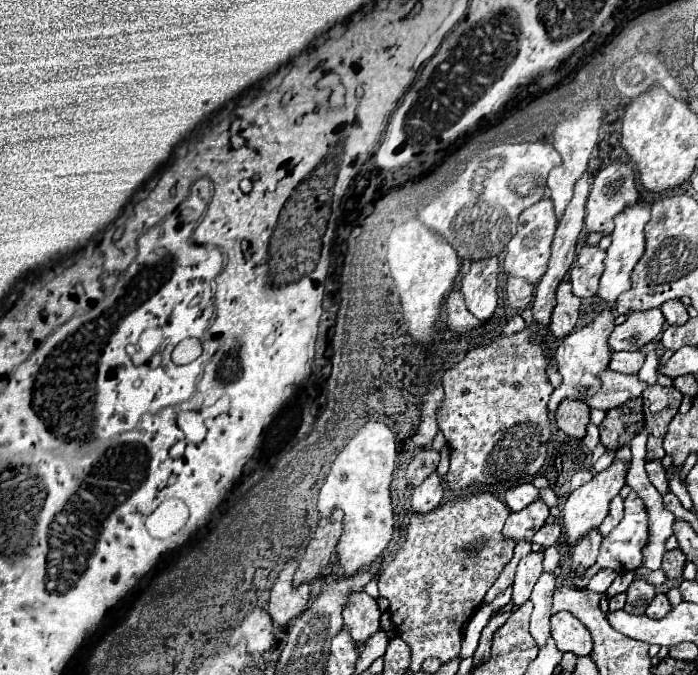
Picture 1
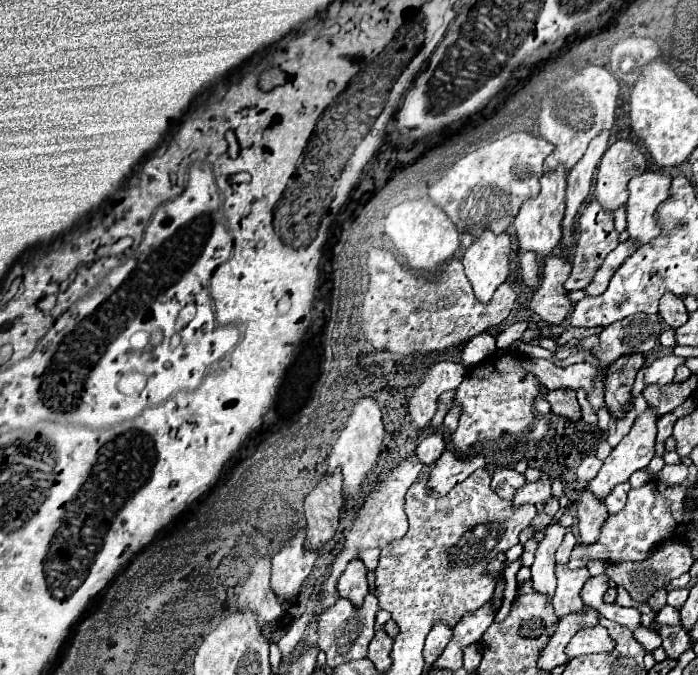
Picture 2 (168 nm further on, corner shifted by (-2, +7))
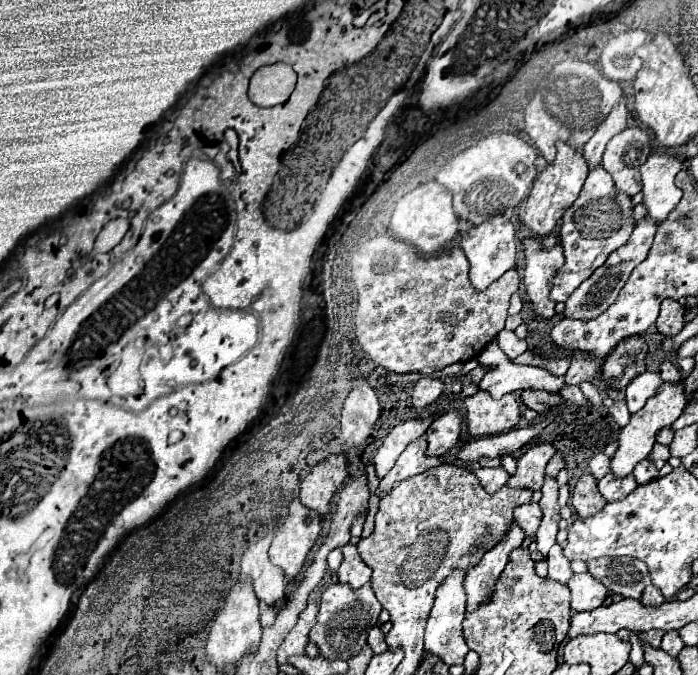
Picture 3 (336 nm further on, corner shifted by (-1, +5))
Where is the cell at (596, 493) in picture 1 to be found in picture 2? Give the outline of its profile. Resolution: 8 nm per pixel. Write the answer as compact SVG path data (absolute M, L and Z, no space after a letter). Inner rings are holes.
M647 408L643 414L639 414L639 416L635 418L635 422L633 422L631 432L629 432L629 434L613 448L613 452L605 458L603 468L599 470L597 478L593 478L591 482L587 482L587 490L591 490L597 498L605 498L605 496L611 492L611 488L615 488L615 486L621 484L621 482L627 482L633 472L645 468L645 466L651 462L651 458L655 456L657 420L659 420L659 414L657 414L657 410L653 410L653 408Z

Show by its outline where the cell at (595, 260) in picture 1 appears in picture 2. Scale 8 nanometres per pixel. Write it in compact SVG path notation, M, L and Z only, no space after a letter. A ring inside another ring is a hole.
M595 198L589 200L581 212L579 212L579 220L577 220L577 234L575 234L575 246L573 246L573 254L571 254L571 274L565 280L563 288L567 292L571 290L583 290L591 278L595 276L595 272L599 270L599 266L603 264L605 256L615 250L619 244L619 232L615 230L615 216L613 212L607 212Z

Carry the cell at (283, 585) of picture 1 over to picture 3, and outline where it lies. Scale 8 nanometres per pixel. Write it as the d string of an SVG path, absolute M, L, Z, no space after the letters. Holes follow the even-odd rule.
M294 492L292 502L288 506L288 520L276 532L270 546L270 560L284 570L288 580L294 580L302 566L306 564L306 556L310 548L316 544L320 536L320 520L316 512L302 506L298 492ZM310 516L310 524L306 518Z

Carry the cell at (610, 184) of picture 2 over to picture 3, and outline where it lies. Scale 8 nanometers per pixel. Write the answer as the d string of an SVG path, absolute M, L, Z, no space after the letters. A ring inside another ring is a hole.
M626 128L608 142L602 168L606 168L606 172L614 178L616 192L624 192L628 196L640 192L638 168L646 162L650 152L650 136L642 128Z

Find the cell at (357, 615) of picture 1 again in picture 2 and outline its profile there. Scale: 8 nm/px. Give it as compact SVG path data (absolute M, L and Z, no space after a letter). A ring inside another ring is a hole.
M353 558L347 570L339 576L337 590L339 590L339 596L345 596L355 606L361 606L365 594L369 592L369 586L367 586L367 568L359 558Z

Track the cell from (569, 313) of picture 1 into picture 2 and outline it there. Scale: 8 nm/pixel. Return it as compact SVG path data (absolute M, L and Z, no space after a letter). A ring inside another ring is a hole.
M547 256L541 260L541 264L541 282L531 296L529 310L549 324L561 324L571 310L567 290L563 290L563 282L571 272L571 264L563 256Z

